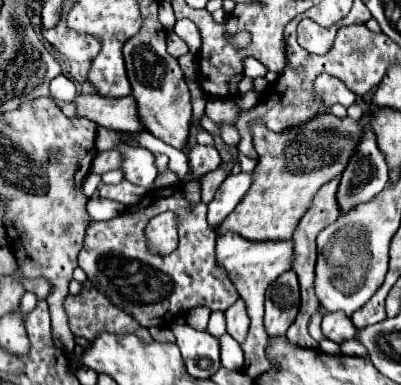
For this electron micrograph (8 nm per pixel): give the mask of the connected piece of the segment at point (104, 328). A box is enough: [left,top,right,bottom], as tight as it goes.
[64,280,152,342]

